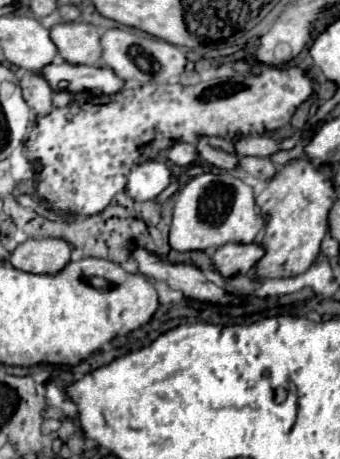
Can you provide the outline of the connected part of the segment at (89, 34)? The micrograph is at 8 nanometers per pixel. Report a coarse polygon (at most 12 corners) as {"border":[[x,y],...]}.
{"border":[[85,22],[51,30],[59,56],[95,66],[101,32]]}

